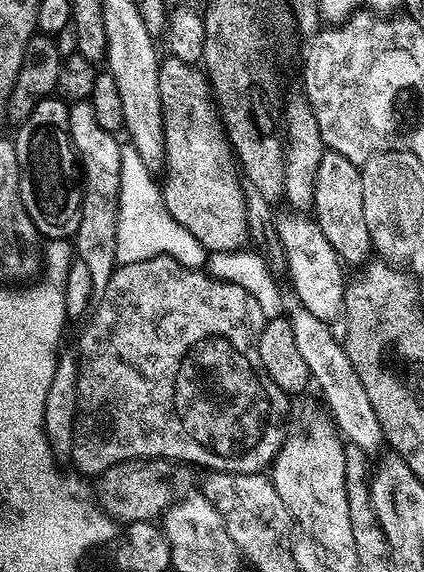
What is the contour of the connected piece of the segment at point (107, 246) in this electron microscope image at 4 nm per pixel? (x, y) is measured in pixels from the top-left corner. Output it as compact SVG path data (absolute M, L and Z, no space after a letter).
M79 99L67 111L69 135L75 144L83 170L83 214L73 238L74 256L86 264L92 275L92 287L101 295L117 264L118 192L121 182L121 141L114 132L101 127L90 100Z

